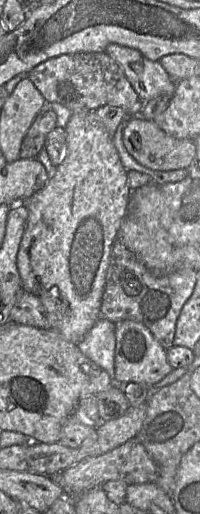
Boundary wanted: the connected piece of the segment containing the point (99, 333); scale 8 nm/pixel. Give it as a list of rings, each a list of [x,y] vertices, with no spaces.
[[[100,318],[84,339],[78,344],[82,353],[115,377],[115,325],[116,323]]]

